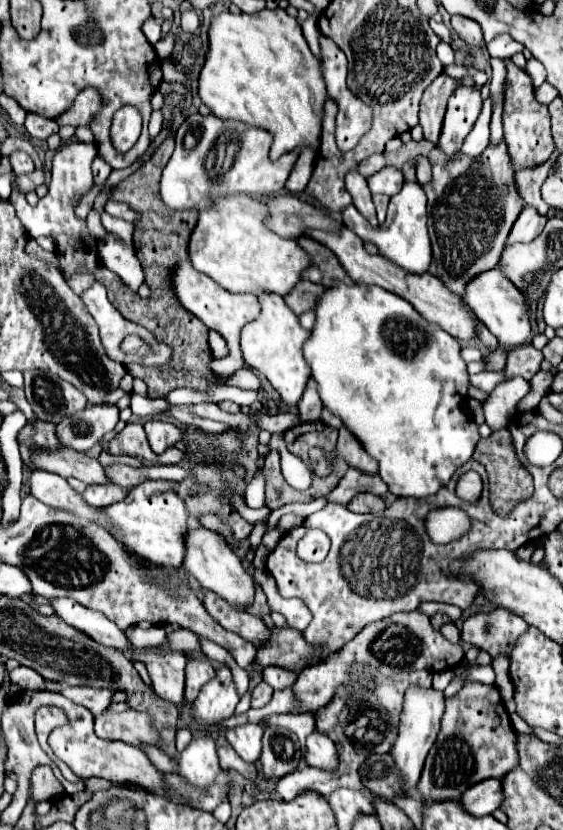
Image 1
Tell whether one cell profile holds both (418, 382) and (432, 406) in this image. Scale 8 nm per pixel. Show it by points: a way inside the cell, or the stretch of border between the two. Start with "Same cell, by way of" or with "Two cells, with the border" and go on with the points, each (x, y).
Same cell, by way of (421, 394)

